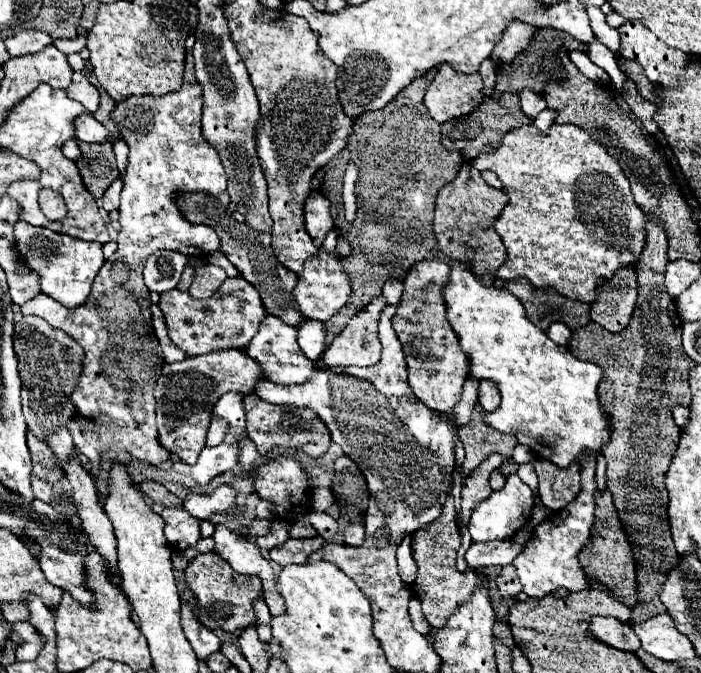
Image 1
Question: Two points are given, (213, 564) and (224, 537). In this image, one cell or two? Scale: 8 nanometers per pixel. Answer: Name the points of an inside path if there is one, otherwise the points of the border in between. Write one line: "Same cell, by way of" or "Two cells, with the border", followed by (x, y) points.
Two cells, with the border (214, 551), (220, 555), (220, 558), (228, 562), (236, 572), (245, 575), (256, 575), (261, 578), (264, 585), (263, 601)

